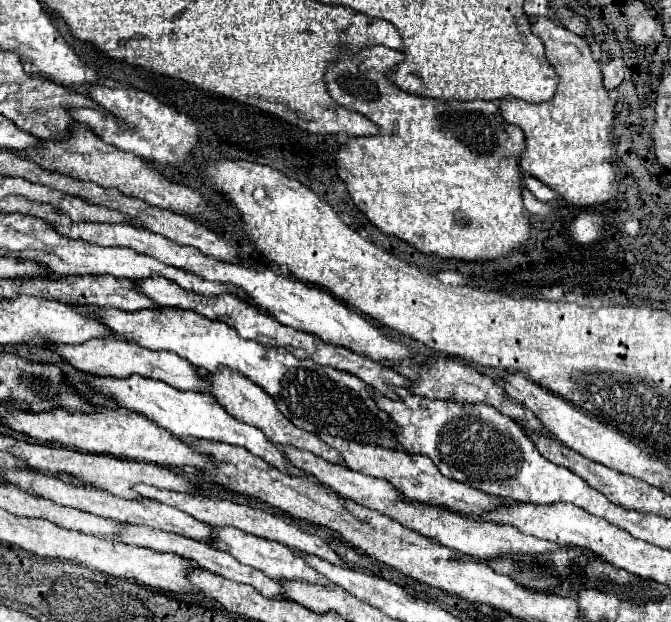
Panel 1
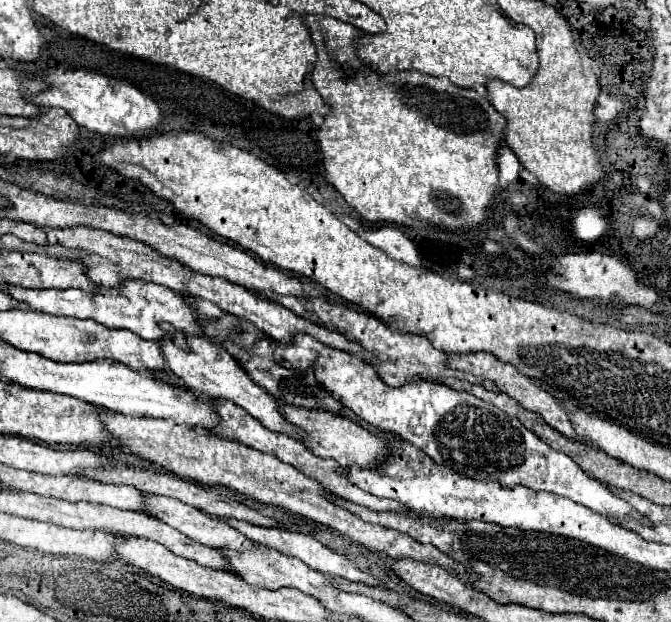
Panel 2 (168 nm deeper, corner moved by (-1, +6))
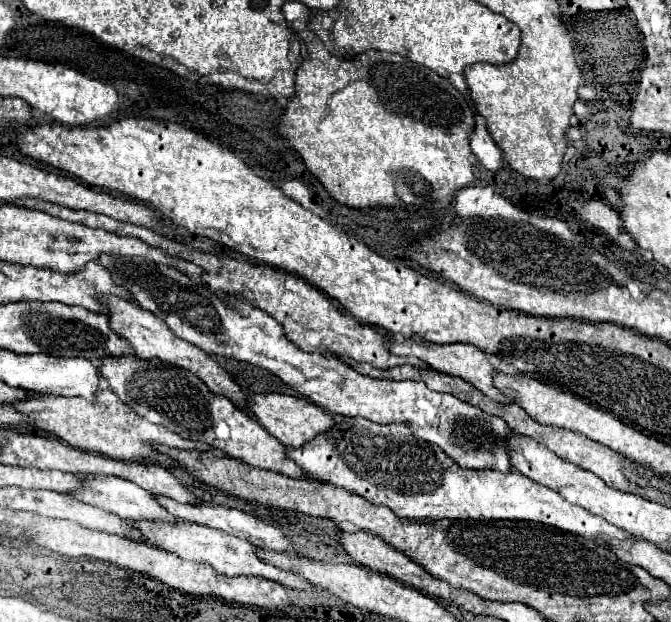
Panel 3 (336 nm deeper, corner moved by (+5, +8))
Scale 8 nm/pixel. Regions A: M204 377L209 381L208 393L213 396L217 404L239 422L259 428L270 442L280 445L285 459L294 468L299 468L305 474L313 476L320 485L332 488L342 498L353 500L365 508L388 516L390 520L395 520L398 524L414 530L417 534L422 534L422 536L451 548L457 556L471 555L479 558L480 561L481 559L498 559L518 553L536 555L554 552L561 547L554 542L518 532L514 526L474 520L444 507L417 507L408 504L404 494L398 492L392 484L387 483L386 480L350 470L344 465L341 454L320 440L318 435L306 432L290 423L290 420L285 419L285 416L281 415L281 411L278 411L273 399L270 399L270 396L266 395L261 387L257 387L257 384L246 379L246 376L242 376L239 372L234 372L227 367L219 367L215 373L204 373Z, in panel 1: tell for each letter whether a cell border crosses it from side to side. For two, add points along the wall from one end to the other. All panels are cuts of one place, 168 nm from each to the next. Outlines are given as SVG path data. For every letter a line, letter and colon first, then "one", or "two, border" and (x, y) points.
A: two, border (280, 445), (293, 445), (297, 448), (311, 451), (328, 461), (343, 465)

